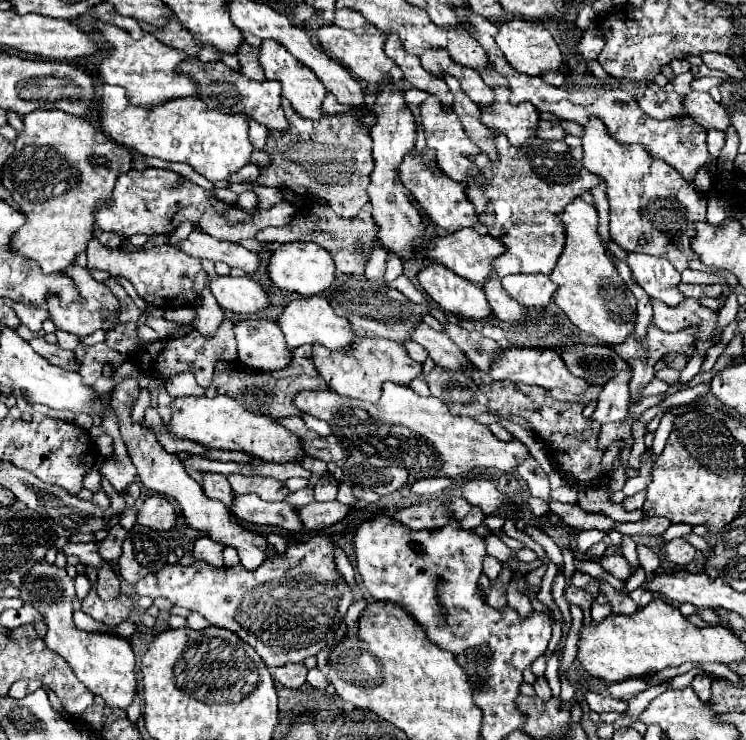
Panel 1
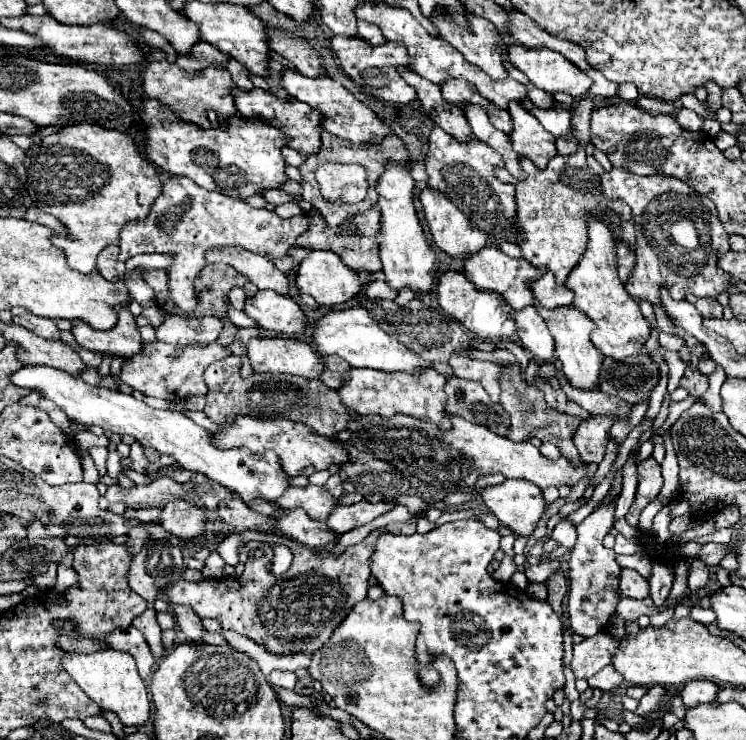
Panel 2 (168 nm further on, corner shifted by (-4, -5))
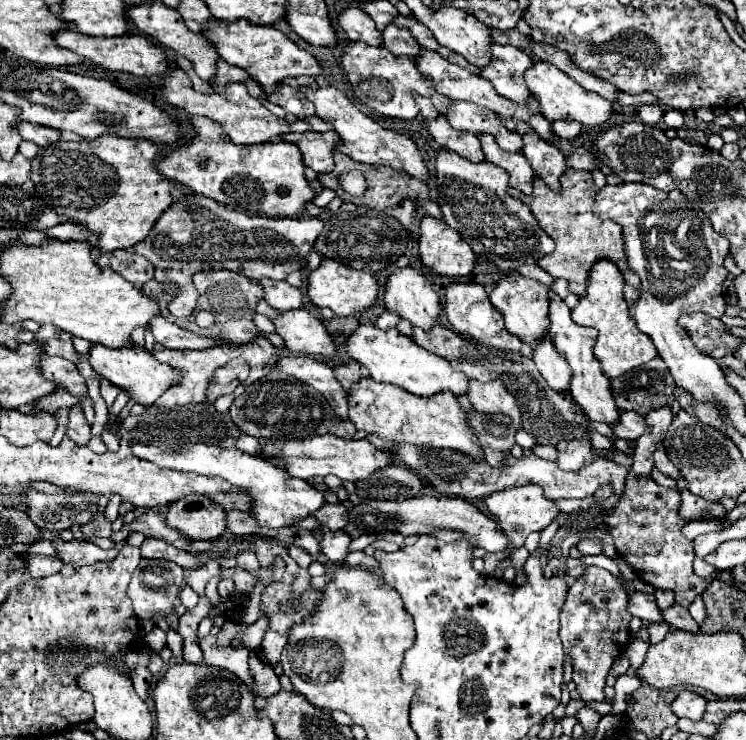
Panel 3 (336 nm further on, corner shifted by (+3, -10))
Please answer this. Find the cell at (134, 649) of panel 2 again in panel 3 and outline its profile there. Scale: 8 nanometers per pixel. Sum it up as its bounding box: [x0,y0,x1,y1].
[131,666,153,700]

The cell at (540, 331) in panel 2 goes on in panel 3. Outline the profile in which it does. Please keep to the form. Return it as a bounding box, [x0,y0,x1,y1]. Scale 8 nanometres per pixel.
[533,340,573,394]

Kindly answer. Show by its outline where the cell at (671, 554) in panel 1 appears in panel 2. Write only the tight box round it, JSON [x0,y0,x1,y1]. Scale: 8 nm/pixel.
[698,543,730,567]

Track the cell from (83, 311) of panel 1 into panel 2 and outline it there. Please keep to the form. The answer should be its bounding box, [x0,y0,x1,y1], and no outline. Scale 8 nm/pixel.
[72,307,144,359]

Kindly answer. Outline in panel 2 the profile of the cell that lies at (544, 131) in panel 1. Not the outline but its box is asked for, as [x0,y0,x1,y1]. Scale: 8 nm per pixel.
[556,135,578,155]

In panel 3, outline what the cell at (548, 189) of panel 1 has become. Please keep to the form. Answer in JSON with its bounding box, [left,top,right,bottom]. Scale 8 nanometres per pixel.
[511,168,641,296]

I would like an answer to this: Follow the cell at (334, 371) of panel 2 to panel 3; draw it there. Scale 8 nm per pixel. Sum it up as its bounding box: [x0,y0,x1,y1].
[335,360,369,390]

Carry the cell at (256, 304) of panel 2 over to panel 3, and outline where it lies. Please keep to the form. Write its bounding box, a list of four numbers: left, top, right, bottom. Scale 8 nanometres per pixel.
[273,310,337,356]

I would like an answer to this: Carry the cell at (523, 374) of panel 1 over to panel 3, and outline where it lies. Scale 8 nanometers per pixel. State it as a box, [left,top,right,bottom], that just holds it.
[613,412,651,440]

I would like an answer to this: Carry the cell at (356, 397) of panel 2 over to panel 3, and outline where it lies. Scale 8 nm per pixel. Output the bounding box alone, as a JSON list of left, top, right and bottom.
[349,378,485,460]

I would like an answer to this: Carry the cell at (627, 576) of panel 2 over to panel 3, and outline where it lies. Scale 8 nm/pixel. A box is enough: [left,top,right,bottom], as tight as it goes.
[629,592,663,622]

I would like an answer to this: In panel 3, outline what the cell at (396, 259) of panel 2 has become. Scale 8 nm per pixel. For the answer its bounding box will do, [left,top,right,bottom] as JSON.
[383,266,441,330]

